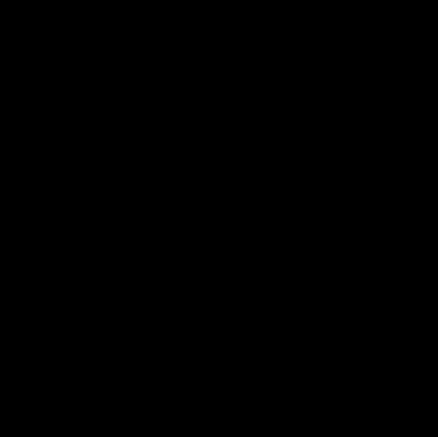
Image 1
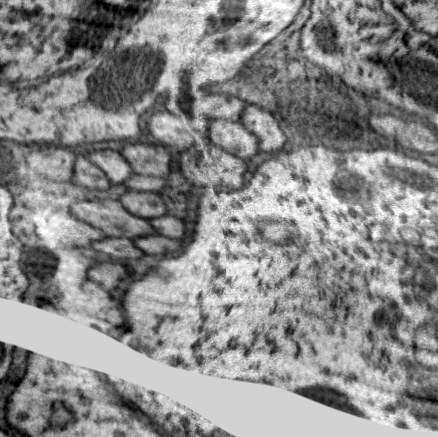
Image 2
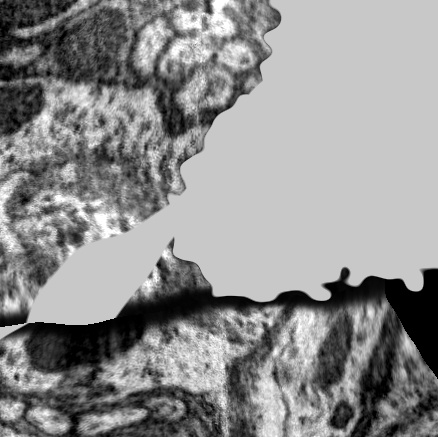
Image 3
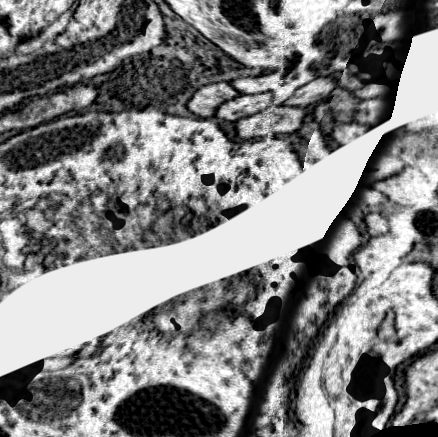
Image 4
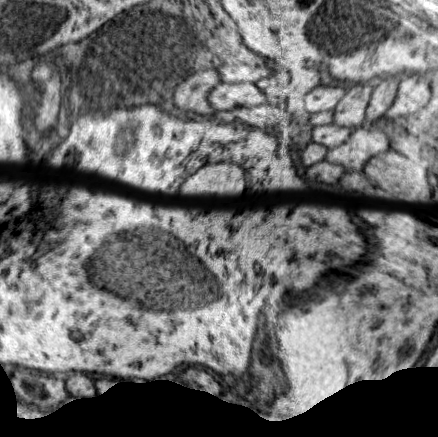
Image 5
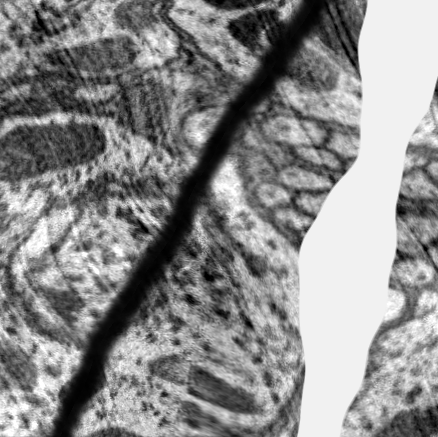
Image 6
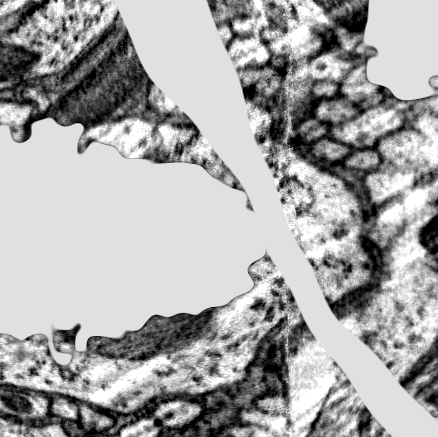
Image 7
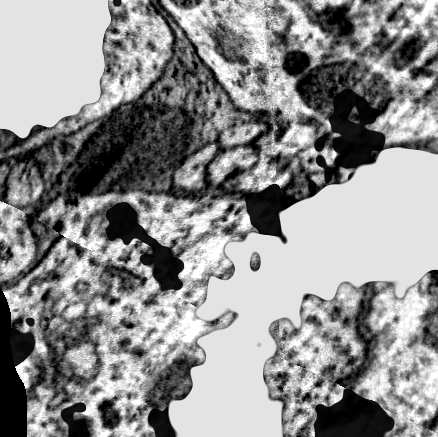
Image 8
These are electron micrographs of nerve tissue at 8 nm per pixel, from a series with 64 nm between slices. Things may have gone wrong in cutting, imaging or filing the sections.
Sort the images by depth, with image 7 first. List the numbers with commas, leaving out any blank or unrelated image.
7, 5, 8, 2, 4, 3, 6

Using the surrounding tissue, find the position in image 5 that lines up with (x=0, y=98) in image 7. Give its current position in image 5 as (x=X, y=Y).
(x=13, y=69)

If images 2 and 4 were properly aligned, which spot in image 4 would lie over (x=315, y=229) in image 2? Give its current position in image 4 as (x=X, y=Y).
(x=164, y=197)

